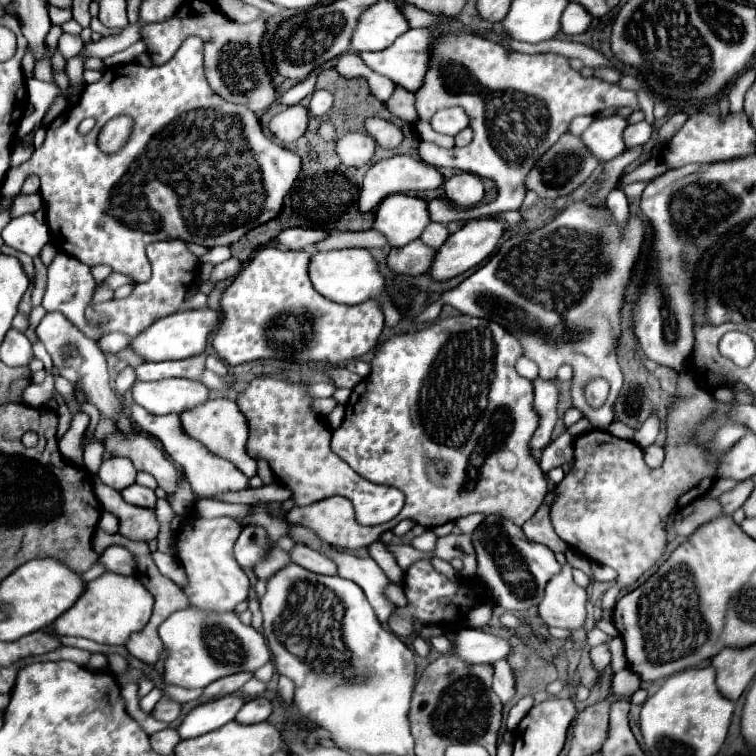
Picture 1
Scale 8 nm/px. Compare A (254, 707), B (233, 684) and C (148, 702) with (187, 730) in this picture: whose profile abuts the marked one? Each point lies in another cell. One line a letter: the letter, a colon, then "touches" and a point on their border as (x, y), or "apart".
A: touches (240, 709)
B: touches (219, 697)
C: apart

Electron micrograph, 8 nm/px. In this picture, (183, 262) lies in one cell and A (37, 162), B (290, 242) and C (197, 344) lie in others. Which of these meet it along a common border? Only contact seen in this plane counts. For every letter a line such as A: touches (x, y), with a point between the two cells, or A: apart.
A: touches (148, 257)
B: apart
C: touches (154, 321)

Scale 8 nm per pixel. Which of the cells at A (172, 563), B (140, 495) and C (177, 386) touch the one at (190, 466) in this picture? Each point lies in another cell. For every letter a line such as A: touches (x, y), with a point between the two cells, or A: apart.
A: apart
B: apart
C: touches (154, 413)

